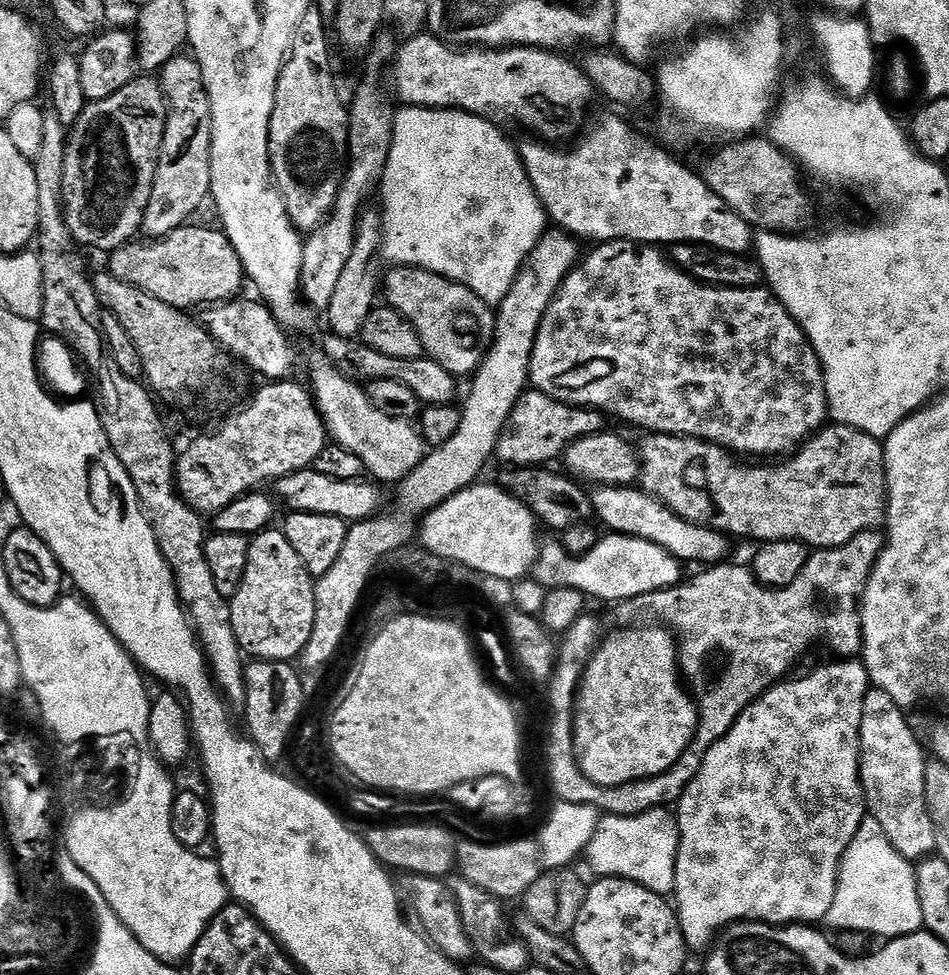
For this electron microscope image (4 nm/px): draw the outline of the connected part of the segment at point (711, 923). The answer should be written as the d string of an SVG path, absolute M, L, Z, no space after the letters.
M836 658L833 661L833 664L824 664L821 668L798 677L797 680L785 679L759 696L737 718L730 731L718 742L714 742L714 746L710 746L710 754L706 754L702 762L702 770L698 770L694 782L690 782L690 786L675 805L674 815L680 827L680 841L676 863L674 907L677 916L680 917L684 942L689 949L696 950L704 947L707 949L725 928L741 922L816 926L827 921L830 906L834 906L840 863L850 842L854 842L854 834L858 834L866 815L864 786L860 781L860 727L864 699L870 687L868 672L859 659Z

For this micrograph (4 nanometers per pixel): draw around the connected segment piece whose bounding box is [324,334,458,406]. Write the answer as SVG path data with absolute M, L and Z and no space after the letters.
M325 335L324 352L328 355L327 363L337 368L348 380L367 382L370 380L393 380L402 382L402 386L410 386L414 394L421 402L421 405L429 404L450 404L457 398L456 384L457 377L451 376L438 362L428 359L427 355L419 356L413 360L402 358L386 358L386 354L378 354L378 350L370 350L359 339L347 336Z

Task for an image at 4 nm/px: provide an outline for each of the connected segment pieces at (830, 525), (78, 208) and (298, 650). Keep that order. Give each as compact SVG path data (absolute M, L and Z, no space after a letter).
M835 422L829 423L821 428L815 436L805 440L795 452L791 453L790 458L781 459L779 462L745 462L729 452L728 449L723 448L721 444L712 444L709 440L695 440L693 436L648 434L643 438L645 440L638 444L640 454L639 487L649 496L654 496L657 500L663 502L670 510L674 510L674 514L678 514L695 524L705 524L708 528L714 528L729 537L745 536L748 540L756 540L755 542L801 540L808 545L809 549L819 550L842 546L846 542L850 542L850 538L854 538L863 532L879 529L885 523L888 506L888 480L884 477L884 445L870 434L858 431L857 428Z
M140 74L132 79L128 85L124 85L116 93L111 94L102 101L94 101L85 103L84 112L78 118L78 122L74 122L67 129L66 135L66 156L64 165L62 166L62 203L64 205L64 225L70 230L73 241L77 245L85 244L88 248L97 248L100 252L111 254L117 248L123 248L125 244L133 239L134 234L137 235L141 231L143 222L143 212L146 210L148 201L150 200L152 183L154 182L156 160L159 154L159 148L162 146L164 127L167 124L167 102L164 99L164 92L161 88L161 81L152 74Z
M265 530L251 537L246 558L246 572L236 593L230 597L230 622L240 643L241 652L257 660L282 660L292 662L303 653L314 628L316 613L316 580L306 570L302 558L285 538L283 531Z

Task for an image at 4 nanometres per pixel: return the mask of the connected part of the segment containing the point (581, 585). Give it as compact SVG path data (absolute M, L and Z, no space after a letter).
M604 534L584 556L572 556L560 542L541 543L534 579L546 589L570 586L591 599L593 596L596 600L623 602L642 594L661 592L664 588L675 588L682 580L680 568L681 561L654 542L646 542L633 536Z

